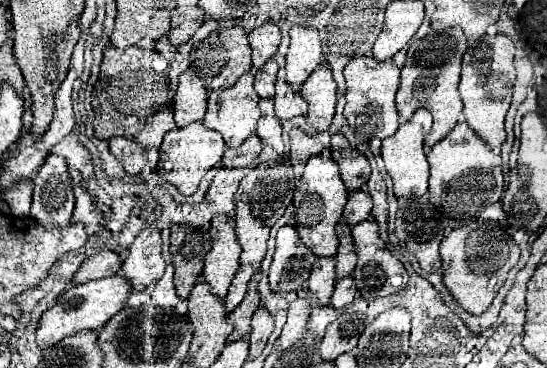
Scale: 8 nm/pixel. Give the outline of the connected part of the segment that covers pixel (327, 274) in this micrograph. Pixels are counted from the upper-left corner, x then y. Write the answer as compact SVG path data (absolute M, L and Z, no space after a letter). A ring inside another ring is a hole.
M320 257L310 275L310 291L318 295L318 303L330 303L336 283L336 257Z

